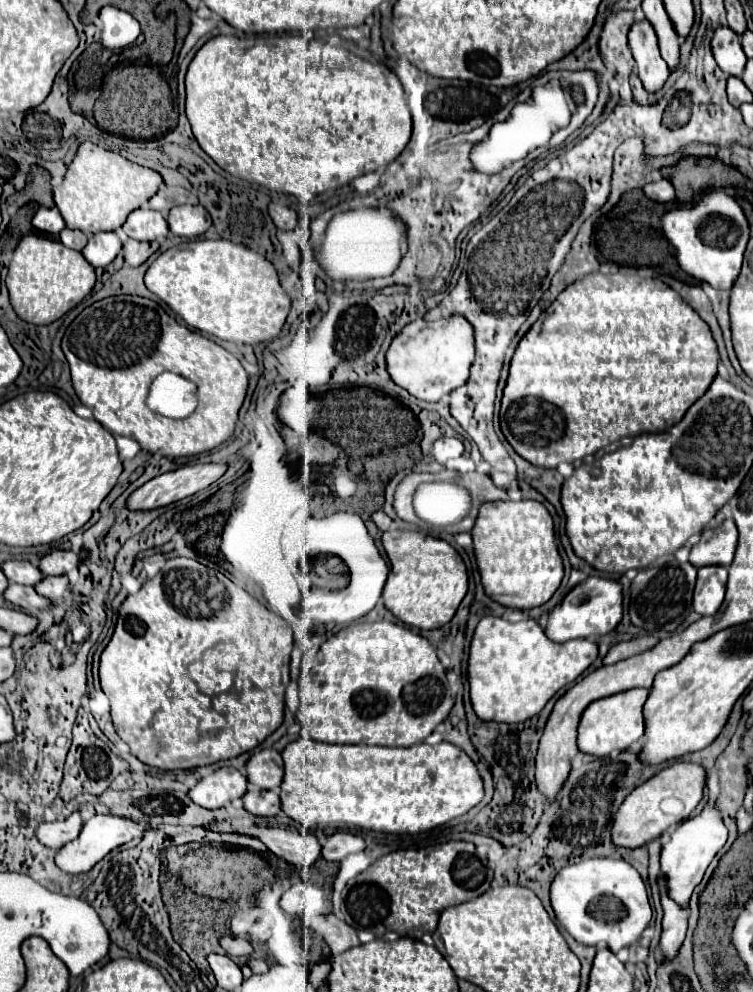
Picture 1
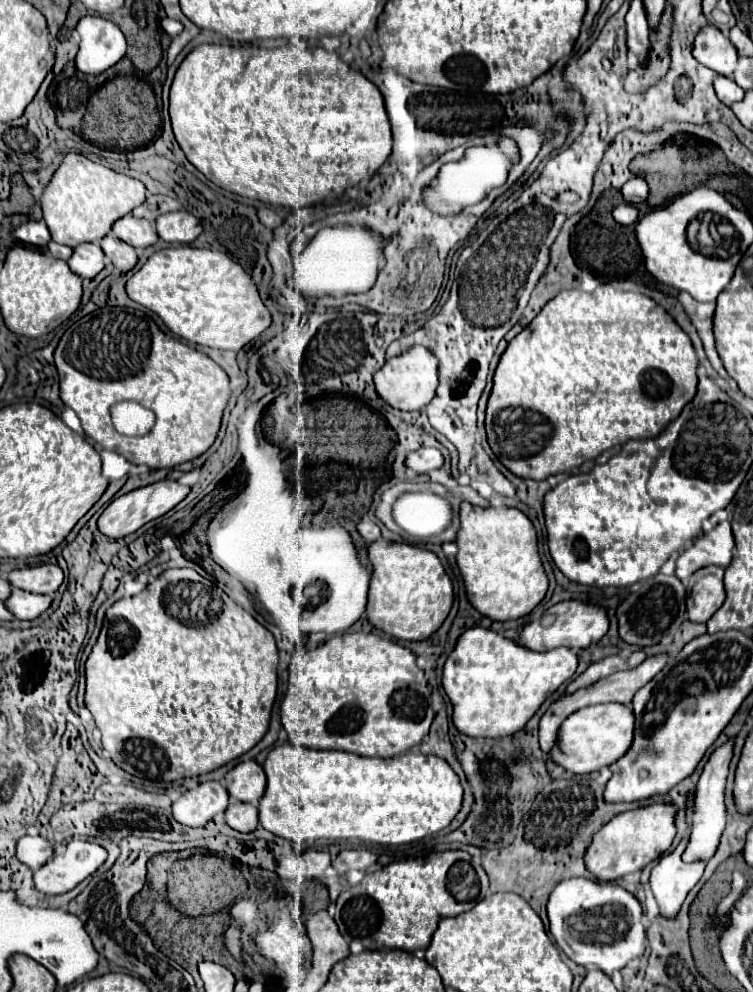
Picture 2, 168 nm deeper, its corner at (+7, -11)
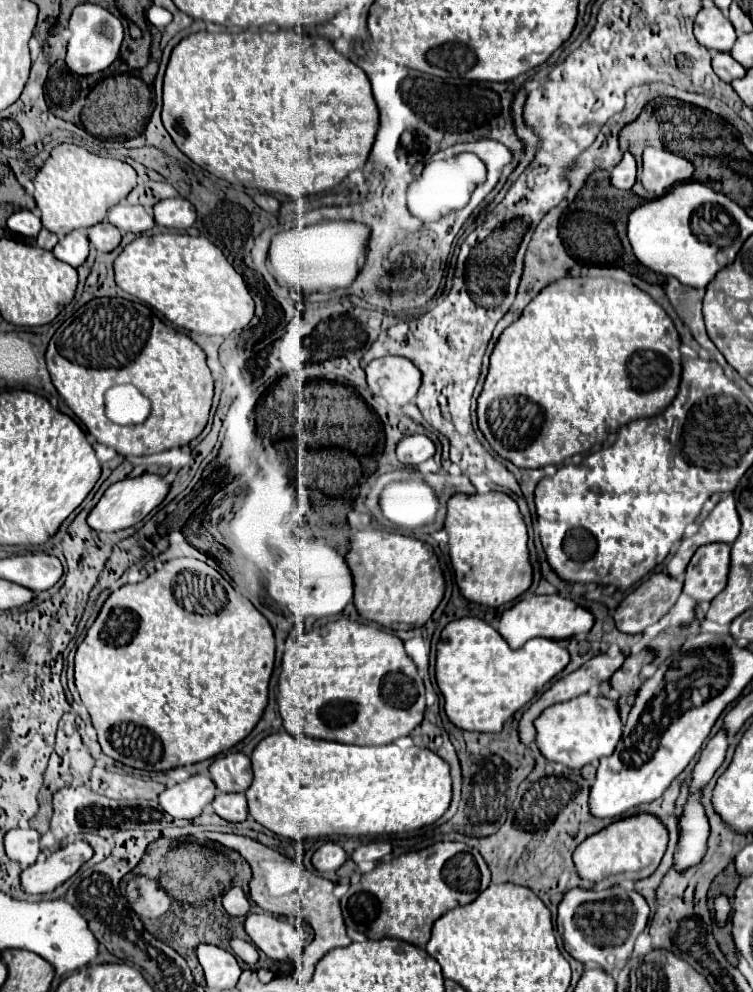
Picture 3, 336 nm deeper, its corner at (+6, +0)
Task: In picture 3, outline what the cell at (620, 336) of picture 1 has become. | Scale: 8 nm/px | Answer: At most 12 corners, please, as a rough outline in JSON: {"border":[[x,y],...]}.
{"border":[[545,286],[497,340],[479,430],[563,464],[677,396],[641,288]]}

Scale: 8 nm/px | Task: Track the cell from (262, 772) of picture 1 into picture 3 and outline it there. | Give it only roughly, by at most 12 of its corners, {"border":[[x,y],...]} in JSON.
{"border":[[229,752],[209,774],[221,792],[245,792],[253,782],[251,758]]}

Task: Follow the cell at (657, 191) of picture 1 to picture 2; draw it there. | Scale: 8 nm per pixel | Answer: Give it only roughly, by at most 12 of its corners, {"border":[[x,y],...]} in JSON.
{"border":[[640,177],[622,185],[628,203],[638,205],[648,197],[648,185]]}

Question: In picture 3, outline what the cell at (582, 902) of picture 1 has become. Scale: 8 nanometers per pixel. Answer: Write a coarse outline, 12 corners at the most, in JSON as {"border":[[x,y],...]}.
{"border":[[573,888],[557,906],[565,950],[611,974],[649,920],[639,892]]}

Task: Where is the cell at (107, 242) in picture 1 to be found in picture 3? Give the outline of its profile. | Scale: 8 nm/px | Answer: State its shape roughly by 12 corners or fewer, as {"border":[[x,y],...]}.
{"border":[[85,228],[59,240],[53,254],[79,268],[89,256]]}

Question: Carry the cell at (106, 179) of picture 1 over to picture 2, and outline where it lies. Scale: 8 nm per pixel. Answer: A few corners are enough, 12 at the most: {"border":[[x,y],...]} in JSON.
{"border":[[68,153],[40,207],[50,237],[100,241],[144,201],[138,179]]}

